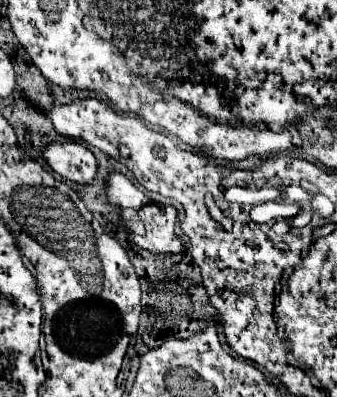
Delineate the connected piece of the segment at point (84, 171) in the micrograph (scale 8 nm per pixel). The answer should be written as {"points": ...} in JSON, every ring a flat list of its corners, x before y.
{"points":[[74,142,48,144,44,148,44,158,48,166,54,172,58,172,64,180,78,182,78,184,84,182,92,184,96,180,96,172,98,172,96,158,82,144,74,144]]}

